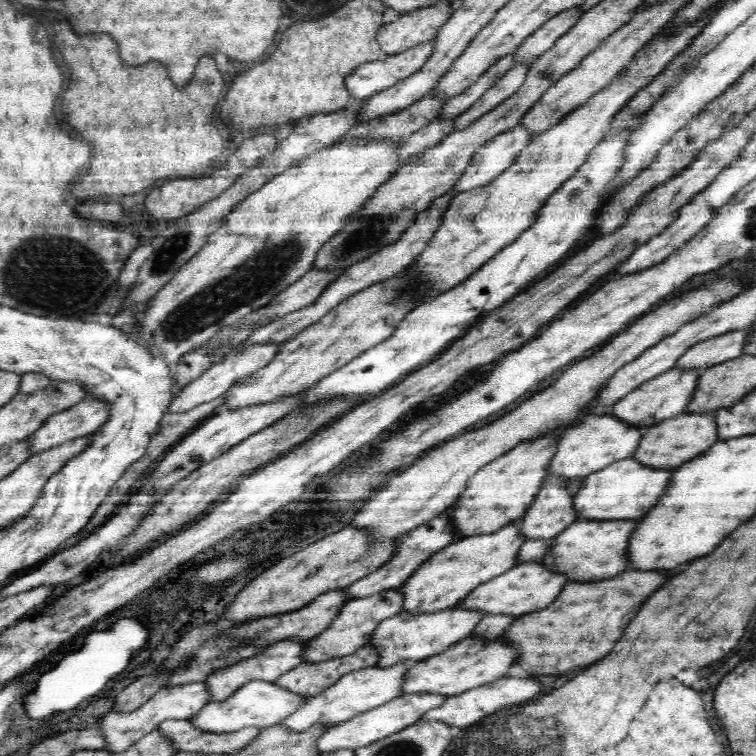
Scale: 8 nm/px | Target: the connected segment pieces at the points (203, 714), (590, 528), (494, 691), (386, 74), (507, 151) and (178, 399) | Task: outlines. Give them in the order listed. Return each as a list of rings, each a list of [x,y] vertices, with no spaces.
[[[250,681],[244,683],[229,697],[222,701],[210,701],[208,706],[202,707],[193,717],[189,718],[192,726],[210,733],[221,733],[222,731],[237,731],[242,727],[268,728],[272,725],[281,724],[282,718],[298,710],[306,696],[290,693],[281,686],[268,681]]]
[[[576,522],[556,534],[552,548],[546,553],[542,564],[554,572],[566,574],[570,580],[606,580],[622,572],[622,542],[630,534],[634,522]]]
[[[508,675],[499,678],[494,682],[477,686],[476,688],[462,691],[462,694],[450,695],[445,698],[441,705],[434,706],[427,710],[421,720],[440,721],[450,727],[470,726],[473,722],[482,720],[486,714],[497,711],[508,706],[508,704],[522,704],[530,702],[540,692],[540,684],[534,676],[514,676]]]
[[[432,39],[398,53],[384,54],[384,58],[362,63],[343,80],[347,92],[354,100],[362,100],[389,89],[420,72],[434,47],[435,39]]]
[[[520,124],[497,134],[474,153],[470,166],[454,184],[456,194],[487,185],[501,172],[514,164],[518,155],[530,142],[529,130]]]
[[[252,343],[241,351],[228,355],[219,363],[205,370],[200,378],[196,378],[194,382],[190,382],[186,388],[178,392],[178,394],[171,399],[167,413],[184,414],[184,412],[190,412],[192,408],[199,404],[213,401],[215,398],[224,395],[227,390],[232,388],[241,378],[255,373],[257,370],[264,368],[267,364],[270,364],[276,354],[278,354],[282,345],[282,343]]]

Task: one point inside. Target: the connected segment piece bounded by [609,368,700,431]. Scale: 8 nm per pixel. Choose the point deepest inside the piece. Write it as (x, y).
(665, 396)

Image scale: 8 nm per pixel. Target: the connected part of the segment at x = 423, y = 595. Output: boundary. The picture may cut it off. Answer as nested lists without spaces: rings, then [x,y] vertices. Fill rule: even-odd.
[[[511,523],[492,534],[468,536],[426,559],[396,588],[403,597],[402,610],[410,614],[430,614],[456,607],[474,587],[519,564],[518,550],[526,538],[518,528],[519,524]]]

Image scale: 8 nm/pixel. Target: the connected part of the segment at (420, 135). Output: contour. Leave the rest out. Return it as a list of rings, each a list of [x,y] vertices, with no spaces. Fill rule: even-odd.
[[[455,118],[451,119],[433,119],[426,126],[420,127],[420,130],[411,134],[402,142],[400,146],[400,156],[398,159],[402,164],[410,158],[410,155],[433,147],[440,142],[446,135],[452,133]]]

